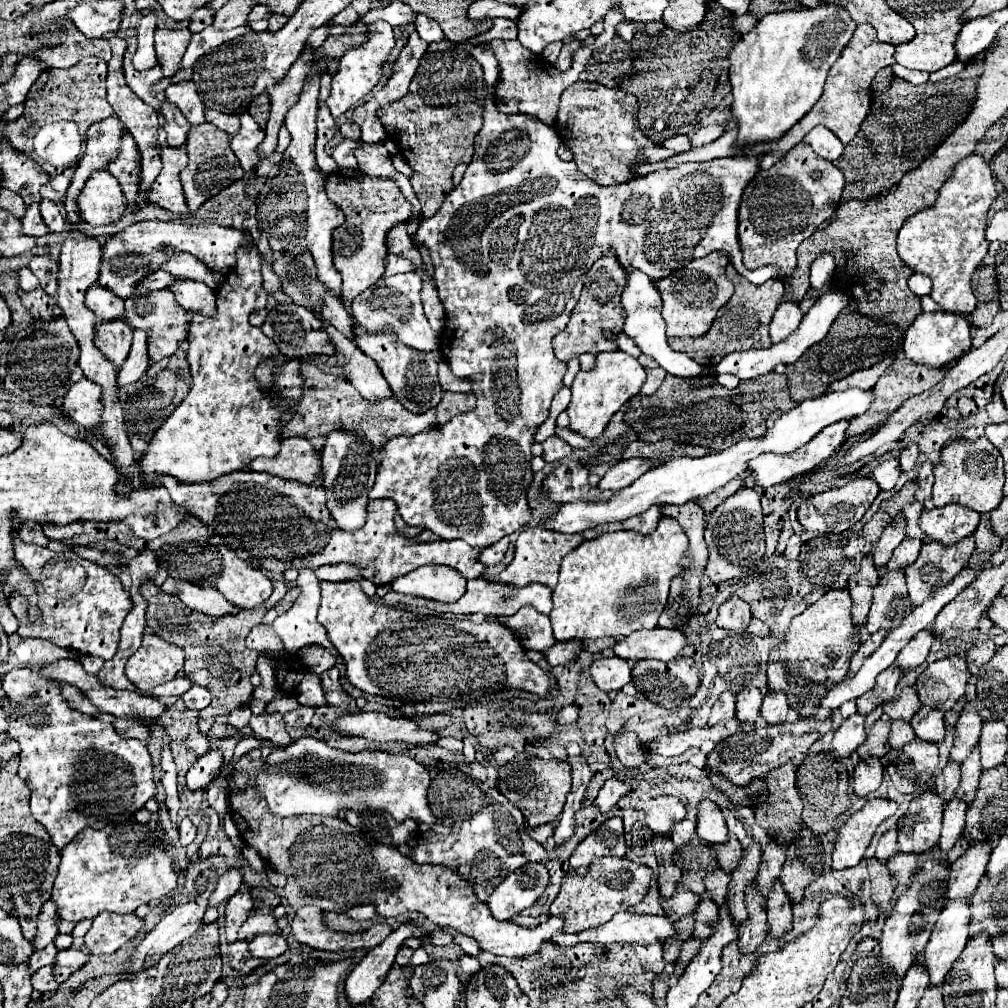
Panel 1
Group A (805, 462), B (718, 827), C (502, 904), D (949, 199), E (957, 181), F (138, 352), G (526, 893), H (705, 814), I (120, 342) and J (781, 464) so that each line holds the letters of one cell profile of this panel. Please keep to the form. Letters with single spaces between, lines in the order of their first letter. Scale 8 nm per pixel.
A J
B H
C G
D E
F
I

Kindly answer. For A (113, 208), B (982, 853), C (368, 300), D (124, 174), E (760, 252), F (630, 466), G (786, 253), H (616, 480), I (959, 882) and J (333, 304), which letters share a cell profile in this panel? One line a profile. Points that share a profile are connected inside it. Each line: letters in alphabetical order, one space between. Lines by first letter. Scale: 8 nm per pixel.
A
B I
C
D
E G
F H
J

